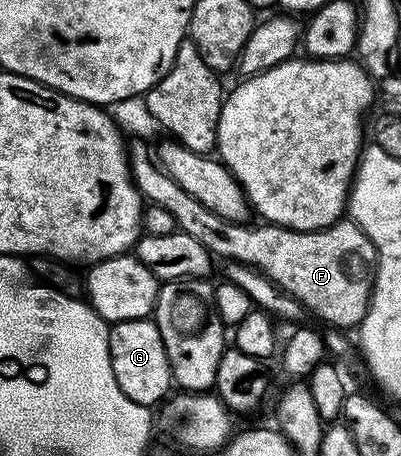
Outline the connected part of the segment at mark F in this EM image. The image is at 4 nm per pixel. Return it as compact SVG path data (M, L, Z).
M151 161L135 163L134 181L141 195L151 205L166 208L170 216L174 216L176 230L186 236L194 236L198 244L202 244L209 254L217 259L226 258L229 263L240 263L252 267L260 275L264 275L273 285L280 288L288 296L301 303L310 315L317 314L329 327L359 327L366 316L368 304L372 300L372 279L376 274L376 245L369 240L361 226L351 220L341 220L325 230L289 230L286 226L259 224L252 226L248 222L231 222L206 208L206 204L198 204L182 184L178 184L164 170L157 168Z

